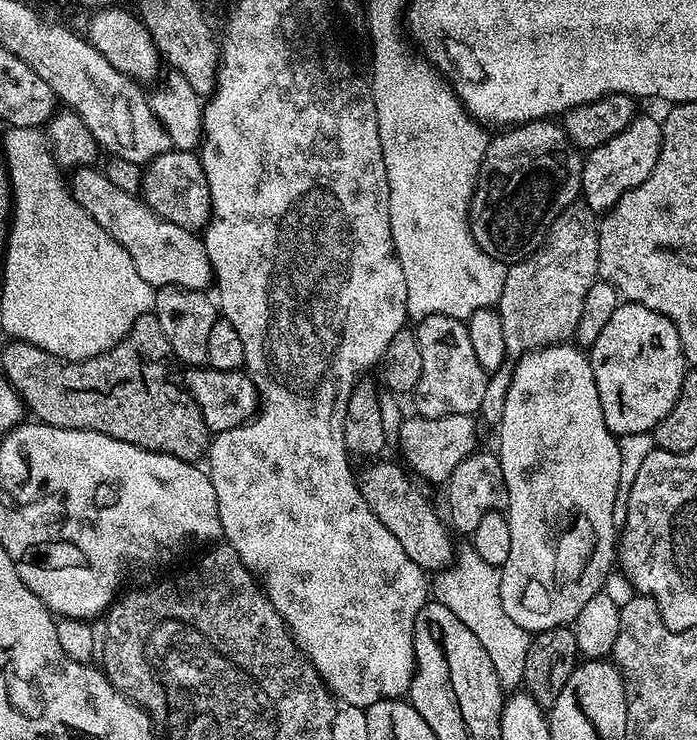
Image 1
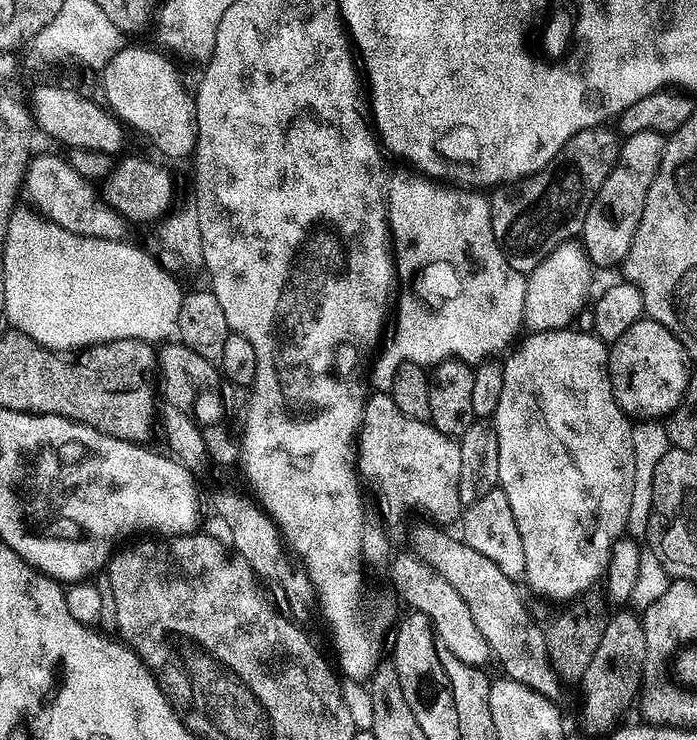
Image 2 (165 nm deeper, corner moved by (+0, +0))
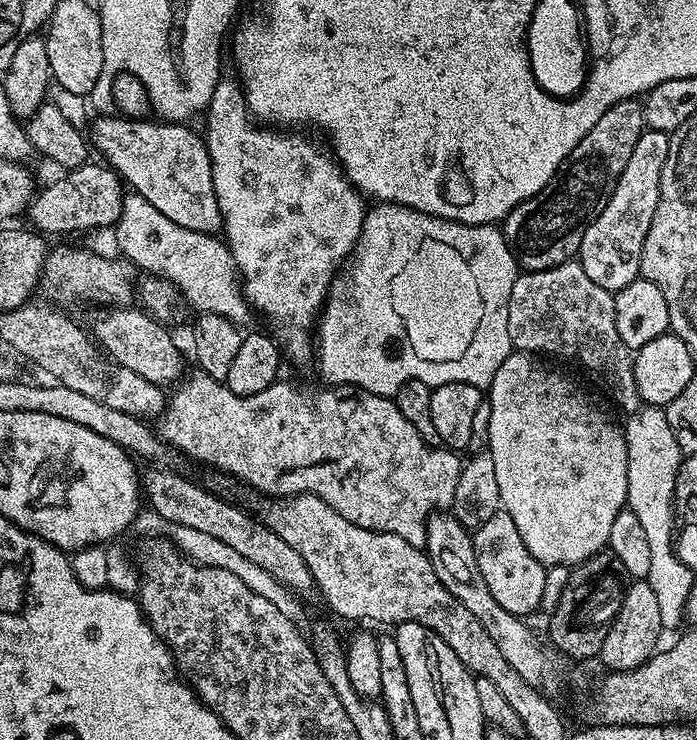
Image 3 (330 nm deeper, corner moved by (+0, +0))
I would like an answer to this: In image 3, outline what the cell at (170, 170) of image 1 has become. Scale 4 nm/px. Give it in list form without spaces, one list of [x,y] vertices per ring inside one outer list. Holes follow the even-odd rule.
[[[86,163],[60,174],[53,184],[45,188],[43,185],[28,205],[26,216],[32,219],[31,227],[49,237],[60,236],[63,232],[88,232],[91,228],[111,229],[122,214],[126,188],[111,168],[100,164]]]

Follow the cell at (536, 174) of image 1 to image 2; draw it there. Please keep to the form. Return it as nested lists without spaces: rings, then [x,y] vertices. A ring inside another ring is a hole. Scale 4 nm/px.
[[[601,126],[574,133],[549,164],[542,166],[537,172],[529,173],[528,176],[499,185],[493,191],[496,193],[491,193],[494,238],[506,262],[514,266],[514,270],[525,274],[533,272],[543,260],[549,259],[555,253],[559,244],[577,239],[583,233],[586,214],[598,190],[602,190],[602,182],[606,182],[610,170],[616,165],[616,159],[620,156],[622,140],[613,129],[612,132],[608,126]]]

